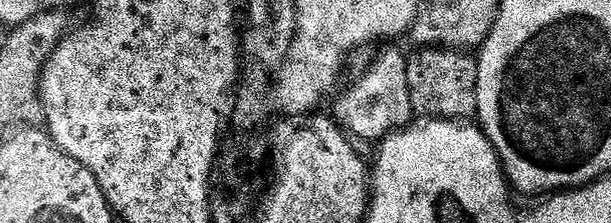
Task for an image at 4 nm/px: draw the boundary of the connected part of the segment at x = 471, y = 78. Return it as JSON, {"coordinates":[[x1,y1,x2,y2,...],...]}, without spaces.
{"coordinates":[[424,46,408,62,408,81,413,113,424,118,467,121,476,116,478,106,477,57,464,50]]}

